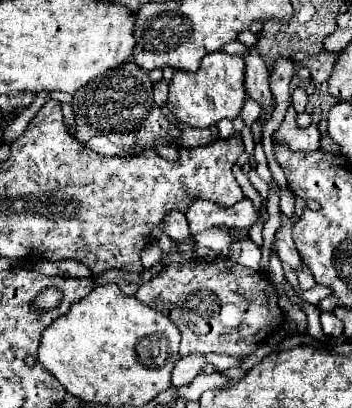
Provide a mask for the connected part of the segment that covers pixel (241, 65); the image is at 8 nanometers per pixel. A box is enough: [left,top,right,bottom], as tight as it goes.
[167,52,245,128]

